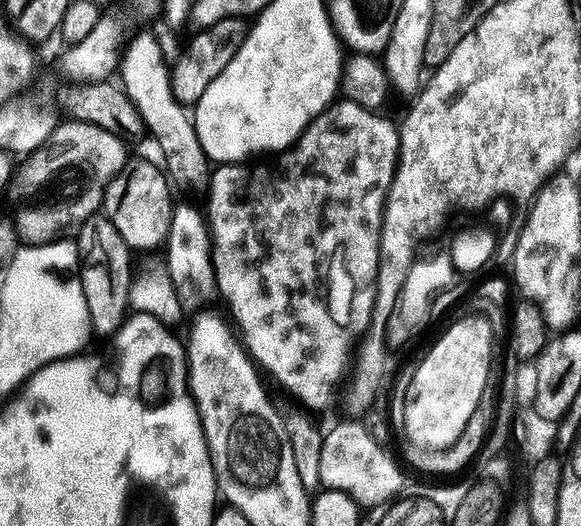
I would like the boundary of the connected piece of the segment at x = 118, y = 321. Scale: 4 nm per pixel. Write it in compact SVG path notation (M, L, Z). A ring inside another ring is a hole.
M95 214L88 217L79 225L80 240L78 239L78 252L92 268L104 268L104 276L108 279L108 288L87 289L87 302L92 318L93 333L108 332L115 333L116 329L124 323L126 313L130 308L130 297L132 295L132 282L134 279L134 267L132 268L133 249L122 238L118 232L111 215Z

